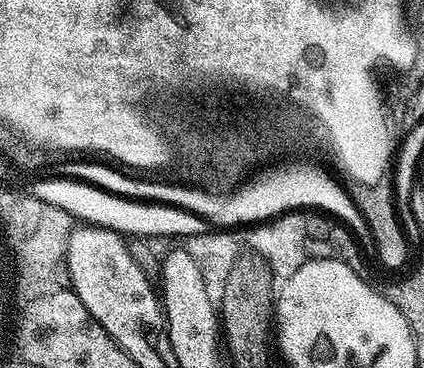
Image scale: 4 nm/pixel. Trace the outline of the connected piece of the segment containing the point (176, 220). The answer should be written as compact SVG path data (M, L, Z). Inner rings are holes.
M55 174L55 184L43 184L39 181L39 188L29 188L32 196L48 203L52 210L60 208L71 216L76 216L76 221L87 226L107 228L111 232L117 232L124 237L131 236L180 236L186 238L191 235L205 234L209 230L208 221L202 216L196 216L188 212L186 208L176 208L173 204L162 202L148 202L146 200L134 200L132 204L125 203L125 198L115 200L115 196L103 196L103 192L95 192L95 187L89 185L83 188L83 180L75 184L62 184L61 176Z

